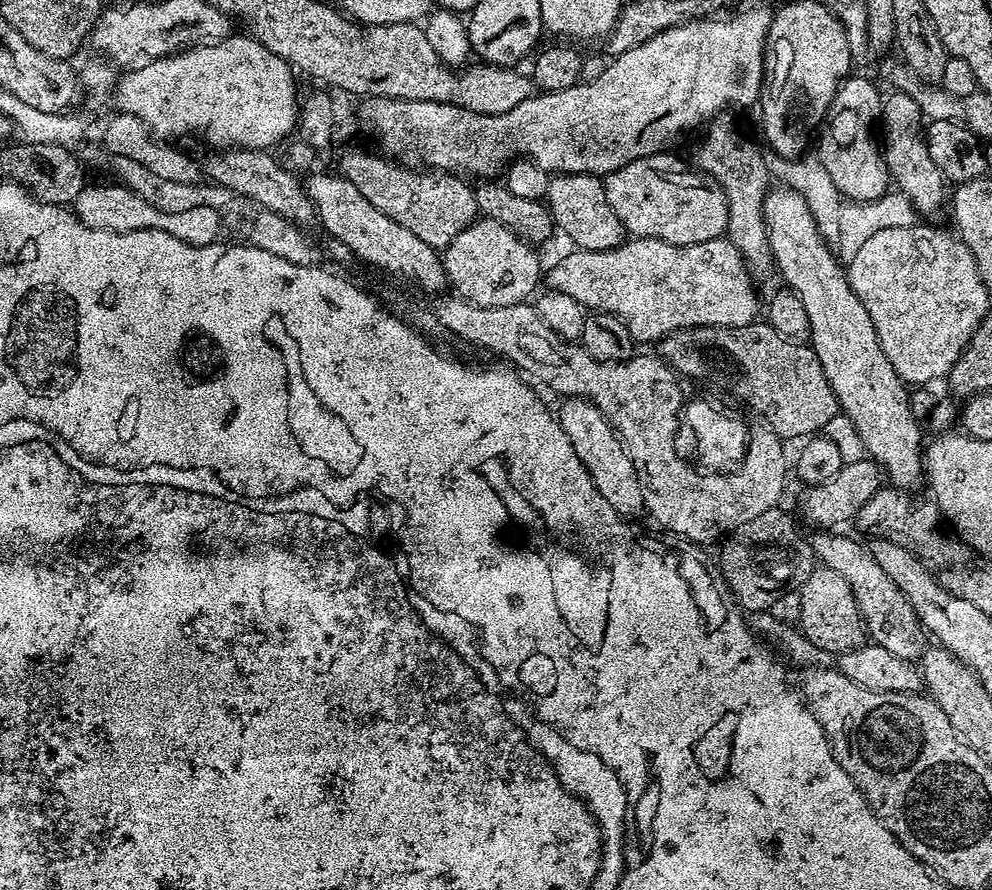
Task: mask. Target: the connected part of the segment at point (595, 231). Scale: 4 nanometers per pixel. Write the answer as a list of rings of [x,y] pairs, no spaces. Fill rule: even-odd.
[[[561,172],[548,181],[546,205],[552,215],[552,223],[573,240],[580,250],[610,250],[625,243],[626,233],[618,214],[610,210],[606,202],[604,181],[599,176],[585,172]]]

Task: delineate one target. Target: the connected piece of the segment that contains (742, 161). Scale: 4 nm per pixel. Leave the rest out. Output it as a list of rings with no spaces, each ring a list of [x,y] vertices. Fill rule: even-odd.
[[[716,118],[707,125],[708,140],[704,140],[700,144],[700,149],[696,152],[696,160],[699,171],[703,175],[711,178],[715,183],[719,184],[724,192],[724,197],[728,203],[728,231],[727,239],[731,240],[732,245],[742,254],[744,263],[748,265],[748,271],[753,277],[760,278],[774,268],[772,259],[772,247],[768,241],[768,226],[764,221],[764,200],[767,199],[770,191],[770,173],[768,170],[768,162],[765,153],[760,153],[760,148],[748,136],[743,136],[736,129],[736,124],[732,120],[724,120],[725,118]]]

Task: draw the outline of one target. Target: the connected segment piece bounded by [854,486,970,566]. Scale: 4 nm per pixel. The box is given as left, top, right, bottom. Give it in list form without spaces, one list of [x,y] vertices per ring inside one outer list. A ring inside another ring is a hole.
[[[881,486],[872,495],[870,502],[866,502],[866,506],[862,506],[862,510],[858,510],[854,521],[854,527],[857,528],[855,531],[861,537],[868,536],[864,538],[894,542],[898,546],[910,550],[929,565],[931,563],[944,564],[943,566],[963,565],[967,561],[964,559],[970,556],[970,549],[963,540],[946,531],[940,509],[931,499],[911,500],[908,496],[911,495],[903,488]],[[943,527],[946,533],[944,533]]]

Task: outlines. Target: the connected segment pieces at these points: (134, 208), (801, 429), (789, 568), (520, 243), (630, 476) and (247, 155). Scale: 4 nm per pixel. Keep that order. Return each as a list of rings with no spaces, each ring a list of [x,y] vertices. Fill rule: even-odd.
[[[89,183],[82,190],[82,194],[78,194],[74,211],[81,224],[98,230],[110,230],[111,232],[162,230],[174,234],[174,238],[194,246],[215,244],[221,239],[220,215],[214,210],[210,210],[210,206],[198,206],[194,210],[182,210],[180,214],[168,214],[158,210],[150,202],[146,202],[138,194],[130,191],[129,188],[113,187]]]
[[[767,322],[737,328],[684,328],[659,341],[658,348],[661,359],[681,377],[704,380],[712,376],[718,387],[753,408],[785,441],[823,433],[828,423],[841,415],[840,404],[812,347],[782,338]]]
[[[777,506],[766,510],[766,514],[758,514],[758,518],[729,532],[719,545],[719,575],[745,613],[775,609],[775,604],[783,598],[784,591],[804,584],[812,569],[817,567],[818,560],[809,537],[804,537],[796,529],[797,517],[792,517],[782,509],[783,507]]]
[[[478,218],[473,224],[463,228],[447,248],[443,249],[444,273],[448,275],[451,291],[463,300],[478,306],[514,306],[525,303],[537,291],[535,288],[542,284],[540,256],[536,252],[539,251],[533,245],[520,237],[514,229],[508,229],[501,221]]]
[[[569,396],[559,402],[561,404],[560,412],[558,408],[558,419],[562,430],[566,430],[566,434],[570,438],[570,446],[574,446],[574,454],[578,454],[578,458],[582,462],[582,466],[590,474],[598,494],[602,494],[602,498],[606,498],[606,502],[614,508],[618,515],[625,518],[636,518],[632,516],[645,511],[642,486],[638,482],[638,474],[634,470],[634,462],[630,462],[630,454],[626,454],[620,437],[616,435],[616,431],[610,426],[610,422],[600,413],[598,406],[594,406],[589,400],[583,400],[581,396]]]
[[[230,148],[220,150],[202,164],[202,172],[213,184],[221,184],[223,188],[229,188],[251,200],[257,200],[263,208],[274,210],[282,214],[292,224],[301,226],[315,225],[317,223],[316,207],[310,202],[305,187],[298,181],[297,173],[288,172],[284,169],[279,159],[272,157],[273,153],[268,150],[254,148]]]

